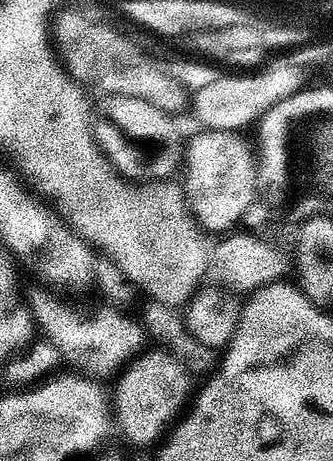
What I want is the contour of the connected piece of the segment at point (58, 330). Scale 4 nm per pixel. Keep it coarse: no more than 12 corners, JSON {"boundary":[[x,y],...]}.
{"boundary":[[42,287],[25,303],[76,373],[114,381],[149,348],[138,319],[91,317]]}

